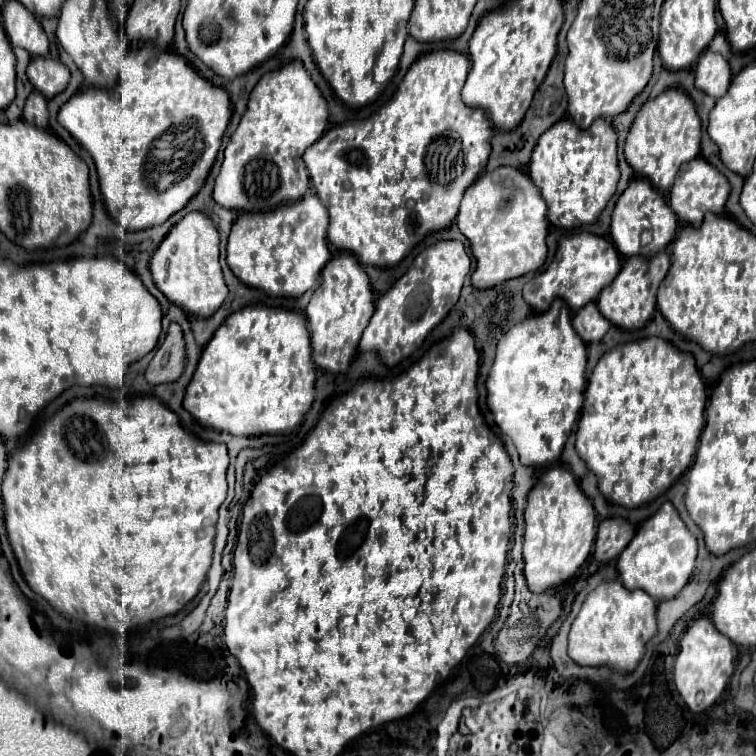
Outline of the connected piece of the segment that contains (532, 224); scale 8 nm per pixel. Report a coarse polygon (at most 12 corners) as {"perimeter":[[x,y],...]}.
{"perimeter":[[512,166],[466,188],[478,290],[546,260],[546,202]]}

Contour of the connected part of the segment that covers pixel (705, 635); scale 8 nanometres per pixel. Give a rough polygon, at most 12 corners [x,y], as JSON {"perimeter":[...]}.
{"perimeter":[[708,618],[680,640],[676,690],[702,714],[734,672],[730,638]]}

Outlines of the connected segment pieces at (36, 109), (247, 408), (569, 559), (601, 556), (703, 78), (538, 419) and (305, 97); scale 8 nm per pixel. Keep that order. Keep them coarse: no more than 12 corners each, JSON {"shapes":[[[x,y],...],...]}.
{"shapes":[[[32,92],[22,118],[38,128],[48,128],[48,102]],[[248,304],[204,348],[184,408],[290,434],[314,402],[306,318]],[[566,468],[530,490],[524,576],[540,594],[570,580],[596,512]],[[624,518],[600,522],[594,544],[598,562],[614,562],[634,528]],[[706,50],[694,68],[696,88],[722,98],[732,72],[722,54]],[[560,298],[512,326],[488,408],[550,466],[582,410],[586,346]],[[302,62],[266,72],[214,184],[228,210],[272,210],[310,182],[328,104]]]}

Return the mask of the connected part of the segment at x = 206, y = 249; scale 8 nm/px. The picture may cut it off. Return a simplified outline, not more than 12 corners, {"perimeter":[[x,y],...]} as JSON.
{"perimeter":[[182,218],[150,260],[158,290],[210,318],[228,296],[218,230]]}

